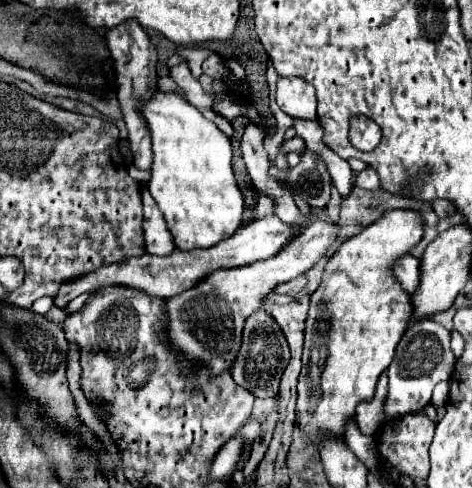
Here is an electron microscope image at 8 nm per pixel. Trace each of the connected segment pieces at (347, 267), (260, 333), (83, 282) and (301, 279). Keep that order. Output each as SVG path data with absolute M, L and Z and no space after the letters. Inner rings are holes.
M389 209L379 221L365 227L359 235L343 241L335 255L327 261L323 271L323 281L311 295L309 315L305 325L305 347L303 347L303 369L297 385L297 421L303 433L317 443L319 435L343 435L345 419L355 415L355 405L359 401L371 399L379 375L395 357L399 337L407 329L413 303L411 295L399 285L393 267L403 255L409 255L413 247L419 245L425 233L425 221L419 211L413 209Z
M263 309L247 317L245 329L243 329L243 343L231 367L235 383L251 391L255 397L261 397L261 399L275 397L279 391L279 381L281 381L283 369L287 367L287 361L289 361L289 345L277 321L271 315L267 315Z
M271 215L271 217L257 219L257 221L241 225L235 231L235 235L231 235L227 241L221 241L219 245L215 245L211 249L195 249L195 251L175 249L167 257L155 257L155 255L147 255L147 253L141 255L141 257L131 257L131 259L119 261L115 265L101 267L95 273L83 275L83 277L63 285L59 289L59 293L55 295L55 305L65 307L73 297L77 297L81 293L87 293L87 291L97 291L97 289L107 287L107 285L125 285L125 287L141 289L141 291L145 291L147 295L153 295L153 297L169 299L169 297L175 297L179 293L185 293L187 289L193 289L203 277L207 277L213 271L243 267L243 265L251 265L255 261L263 261L263 259L269 259L269 257L277 255L281 251L281 247L289 241L291 233L293 233L291 225L287 225L279 217Z
M299 275L295 281L277 285L273 293L277 293L277 295L297 295L297 293L301 293L305 287L307 287L307 277L305 277L305 275Z

